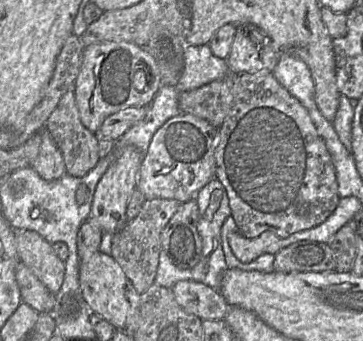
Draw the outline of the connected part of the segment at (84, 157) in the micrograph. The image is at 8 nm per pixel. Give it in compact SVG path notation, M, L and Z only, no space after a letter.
M69 89L60 99L55 110L47 119L46 128L60 151L62 152L66 170L69 175L83 177L88 174L99 162L99 134L89 131L81 122L76 105L74 89Z

